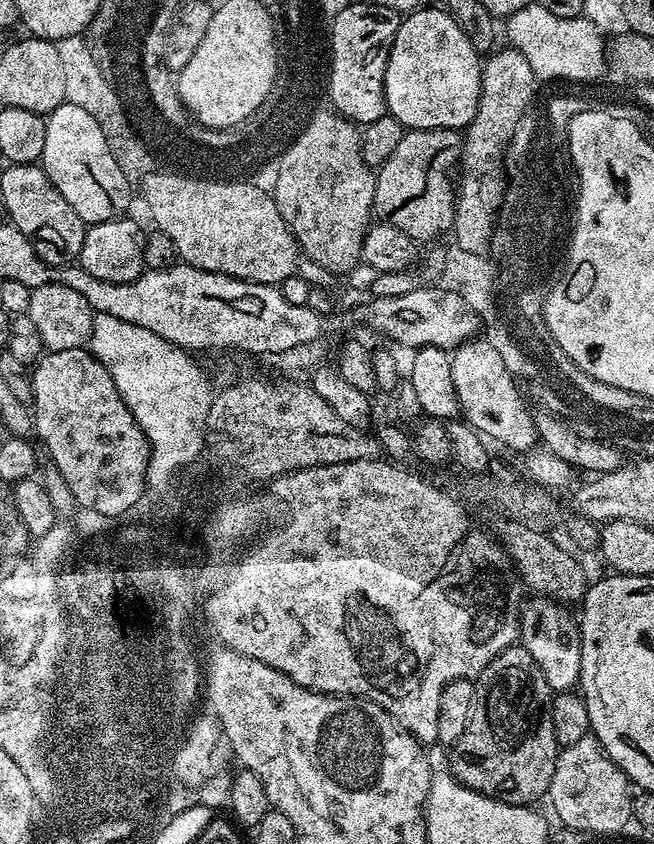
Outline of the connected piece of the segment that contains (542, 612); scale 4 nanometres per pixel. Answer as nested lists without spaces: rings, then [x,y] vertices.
[[[539,594],[531,597],[518,612],[518,640],[530,654],[536,671],[543,676],[544,683],[553,693],[572,690],[580,683],[582,666],[582,646],[580,645],[580,625],[563,603]]]

